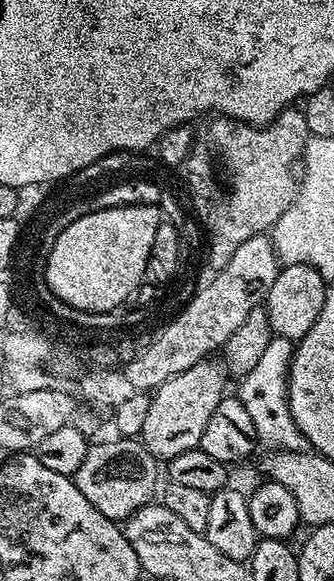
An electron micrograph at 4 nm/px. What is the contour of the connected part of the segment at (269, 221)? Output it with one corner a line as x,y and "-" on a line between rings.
295,107
284,109
268,125
247,125
218,115
213,123
205,123
191,156
191,184
208,228
231,227
229,237
239,237
241,243
274,229
277,219
281,219
295,201
297,166
303,160
303,149
308,140
305,115

